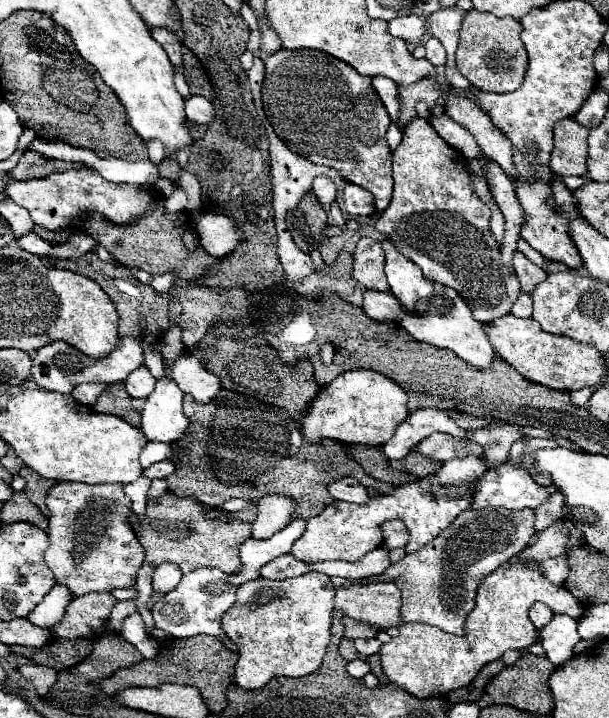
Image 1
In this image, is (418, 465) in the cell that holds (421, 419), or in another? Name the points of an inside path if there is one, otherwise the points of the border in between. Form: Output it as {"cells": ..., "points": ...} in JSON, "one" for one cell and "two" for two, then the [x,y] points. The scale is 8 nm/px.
{"cells":"two","points":[[389,461],[402,460],[402,458],[405,458],[413,449],[417,448]]}

